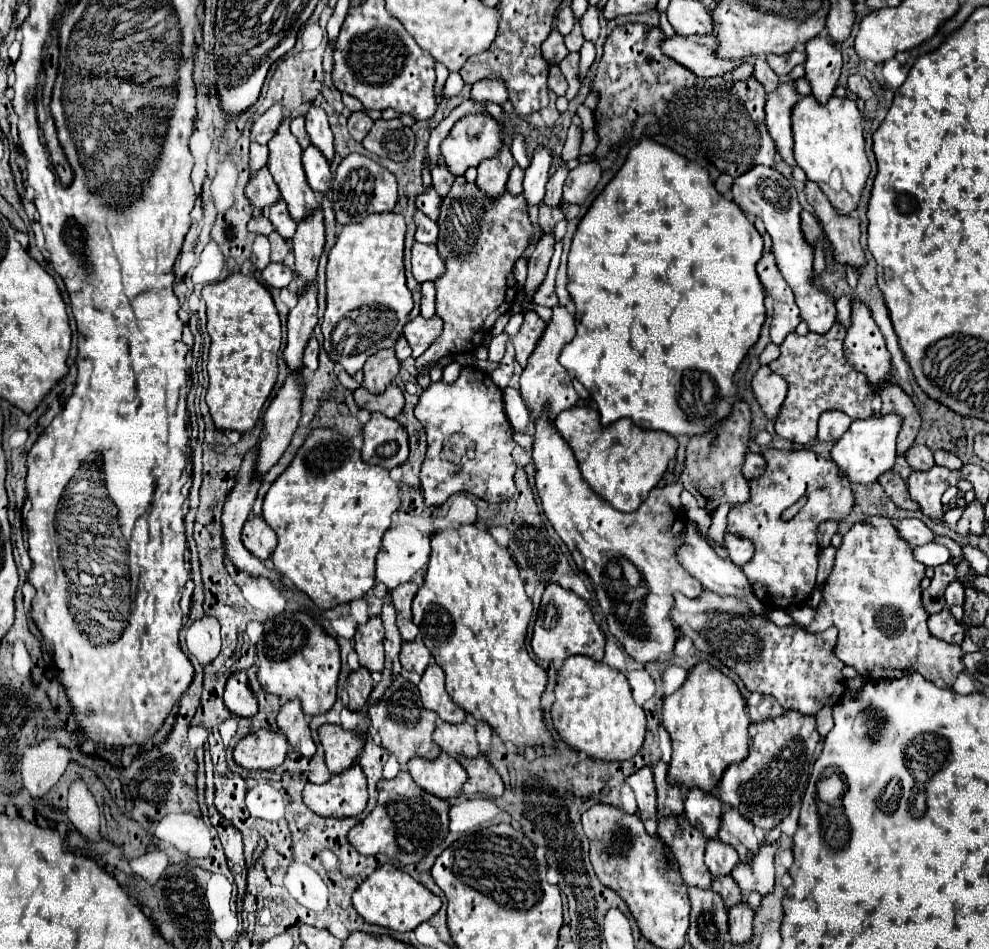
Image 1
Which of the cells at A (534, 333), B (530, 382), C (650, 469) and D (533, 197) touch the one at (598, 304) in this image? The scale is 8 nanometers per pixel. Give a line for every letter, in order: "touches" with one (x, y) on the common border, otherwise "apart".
A: apart
B: touches (566, 345)
C: touches (634, 422)
D: apart

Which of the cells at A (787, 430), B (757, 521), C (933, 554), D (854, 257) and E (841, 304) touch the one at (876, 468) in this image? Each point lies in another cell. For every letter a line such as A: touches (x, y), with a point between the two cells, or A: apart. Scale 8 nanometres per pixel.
A: touches (862, 419)
B: touches (836, 465)
C: apart
D: apart
E: apart

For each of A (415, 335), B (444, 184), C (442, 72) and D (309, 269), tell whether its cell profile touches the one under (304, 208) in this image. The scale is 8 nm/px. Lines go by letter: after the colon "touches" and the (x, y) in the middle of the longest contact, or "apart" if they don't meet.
A: apart
B: apart
C: apart
D: touches (309, 216)

